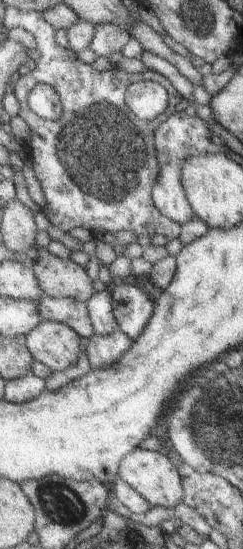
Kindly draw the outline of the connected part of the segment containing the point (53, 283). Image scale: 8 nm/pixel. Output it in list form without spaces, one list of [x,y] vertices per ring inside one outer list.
[[[36,248],[30,270],[42,295],[51,298],[73,298],[85,303],[94,292],[84,268],[71,259],[56,258],[46,248]]]

